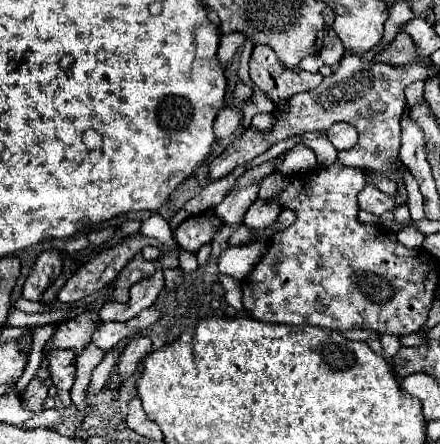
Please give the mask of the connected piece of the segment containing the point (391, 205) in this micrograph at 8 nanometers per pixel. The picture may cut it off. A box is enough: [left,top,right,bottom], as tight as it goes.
[359,186,395,216]

